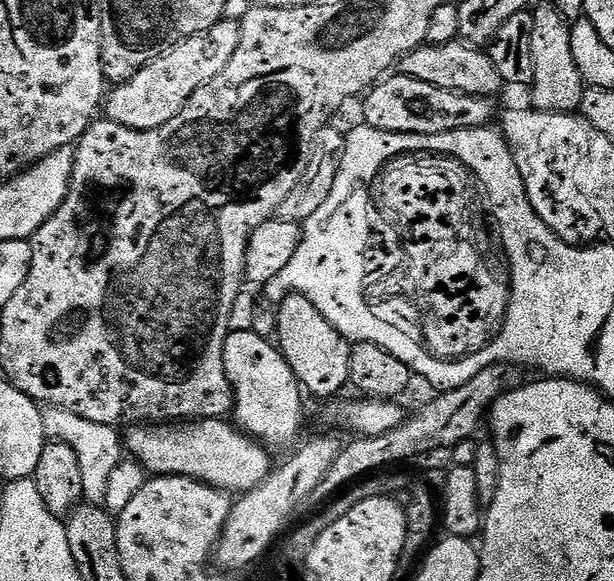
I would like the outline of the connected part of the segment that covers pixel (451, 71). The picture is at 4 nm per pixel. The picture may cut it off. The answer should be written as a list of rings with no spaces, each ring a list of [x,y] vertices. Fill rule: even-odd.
[[[460,38],[444,44],[424,43],[414,48],[409,54],[399,59],[398,71],[409,78],[418,78],[420,82],[429,82],[429,86],[441,86],[441,90],[464,92],[470,96],[498,97],[498,92],[505,88],[497,66],[493,66],[490,51],[479,46],[472,46]]]

